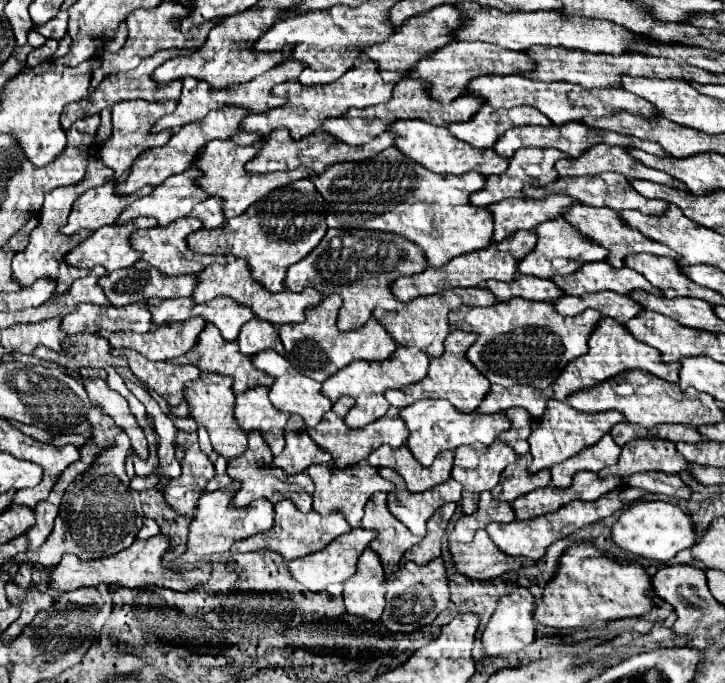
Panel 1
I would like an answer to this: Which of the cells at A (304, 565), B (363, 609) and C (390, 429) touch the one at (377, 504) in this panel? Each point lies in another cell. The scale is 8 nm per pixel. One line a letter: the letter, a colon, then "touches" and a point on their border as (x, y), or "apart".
A: touches (372, 530)
B: touches (379, 559)
C: apart

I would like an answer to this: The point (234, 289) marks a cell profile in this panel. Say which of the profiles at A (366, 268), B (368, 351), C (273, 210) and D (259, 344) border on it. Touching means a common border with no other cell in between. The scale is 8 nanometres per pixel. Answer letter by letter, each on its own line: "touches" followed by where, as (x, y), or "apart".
A: touches (305, 288)
B: touches (305, 314)
C: touches (253, 276)
D: touches (267, 320)

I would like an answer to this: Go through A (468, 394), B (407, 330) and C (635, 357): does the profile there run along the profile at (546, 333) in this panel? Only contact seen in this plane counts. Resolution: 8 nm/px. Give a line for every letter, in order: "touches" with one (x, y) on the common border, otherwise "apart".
A: touches (469, 358)
B: touches (451, 312)
C: touches (579, 356)

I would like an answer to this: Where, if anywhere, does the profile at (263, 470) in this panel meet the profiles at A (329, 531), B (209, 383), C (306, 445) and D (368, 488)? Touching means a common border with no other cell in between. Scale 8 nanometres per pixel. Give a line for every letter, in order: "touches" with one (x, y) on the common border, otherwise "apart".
A: touches (294, 504)
B: touches (243, 450)
C: touches (278, 467)
D: touches (312, 501)

